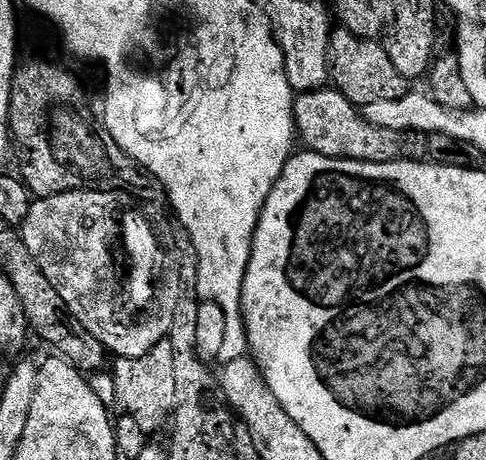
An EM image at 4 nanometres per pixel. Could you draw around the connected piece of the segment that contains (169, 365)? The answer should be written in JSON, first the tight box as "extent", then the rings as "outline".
{"extent":[110,337,176,437],"outline":[[[165,337],[146,353],[137,359],[115,360],[116,364],[111,364],[110,374],[114,383],[114,393],[119,410],[125,415],[134,417],[138,425],[148,434],[149,437],[155,436],[155,431],[165,430],[166,424],[171,420],[176,410],[176,378],[174,377],[174,351],[169,349],[169,341]]]}

